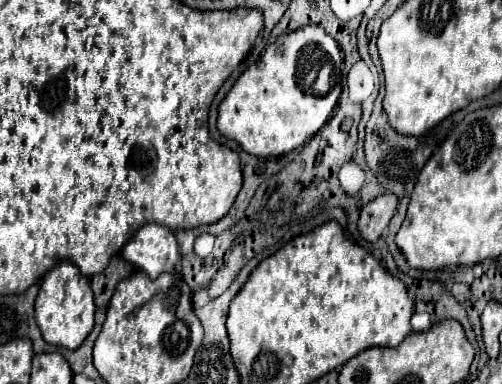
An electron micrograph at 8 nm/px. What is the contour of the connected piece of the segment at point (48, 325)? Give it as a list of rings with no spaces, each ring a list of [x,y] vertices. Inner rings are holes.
[[[60,262],[44,276],[36,298],[36,324],[40,326],[46,342],[76,350],[94,328],[94,310],[96,306],[90,280],[84,278],[72,262]]]

